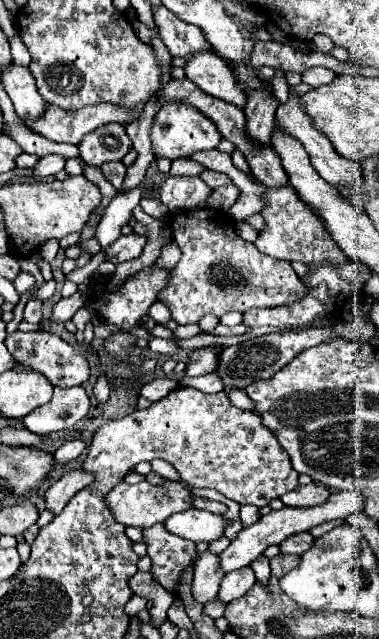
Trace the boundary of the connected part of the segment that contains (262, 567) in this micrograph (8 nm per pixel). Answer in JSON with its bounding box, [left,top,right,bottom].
[250,555,270,584]

